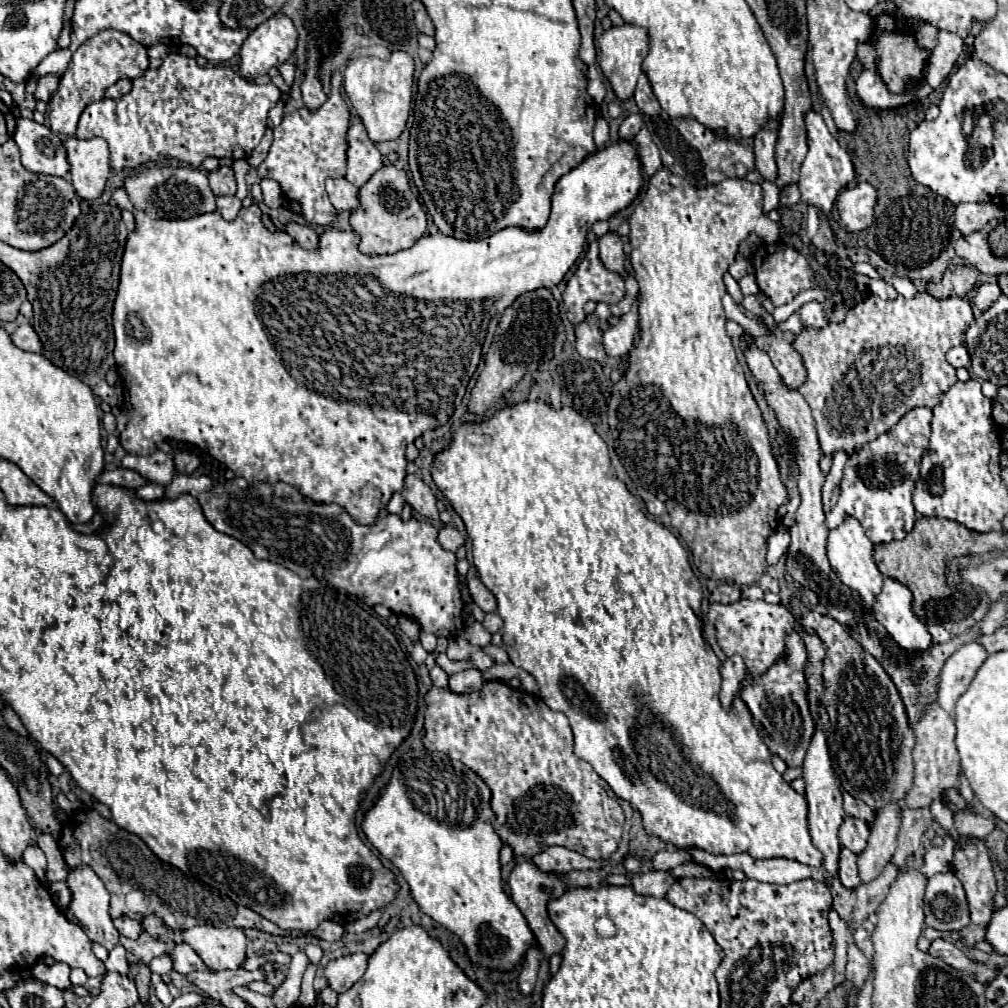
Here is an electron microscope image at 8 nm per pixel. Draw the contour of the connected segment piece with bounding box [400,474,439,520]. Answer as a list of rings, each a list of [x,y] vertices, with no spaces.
[[[407,474],[405,478],[405,488],[400,492],[401,496],[405,498],[405,502],[419,514],[431,520],[439,520],[439,510],[437,510],[437,500],[435,494],[431,492],[429,484],[425,484],[419,476]]]

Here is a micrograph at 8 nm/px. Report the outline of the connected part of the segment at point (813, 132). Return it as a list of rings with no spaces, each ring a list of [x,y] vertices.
[[[815,110],[805,114],[805,126],[807,126],[807,140],[809,140],[809,152],[805,156],[805,160],[801,162],[801,170],[799,170],[799,192],[801,192],[801,200],[805,204],[813,204],[817,206],[821,212],[829,212],[835,198],[839,196],[839,192],[855,178],[855,170],[853,170],[853,162],[847,154],[847,150],[839,148],[839,142],[829,134],[821,114],[817,114]]]

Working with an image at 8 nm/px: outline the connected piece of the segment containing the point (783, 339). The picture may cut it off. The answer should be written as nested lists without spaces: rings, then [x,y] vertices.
[[[779,324],[769,326],[769,332],[771,334],[765,336],[749,336],[745,332],[741,336],[741,350],[745,350],[747,346],[761,348],[771,358],[785,388],[799,390],[799,386],[805,382],[805,362],[793,348],[793,340],[797,338],[797,334],[781,330]]]

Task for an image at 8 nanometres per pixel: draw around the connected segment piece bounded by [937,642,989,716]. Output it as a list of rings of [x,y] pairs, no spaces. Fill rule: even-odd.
[[[969,642],[961,646],[957,652],[953,652],[947,662],[941,668],[939,674],[939,688],[937,688],[937,702],[943,710],[947,710],[951,716],[955,714],[955,702],[957,698],[969,688],[973,676],[981,668],[989,654],[985,648],[977,642]]]

